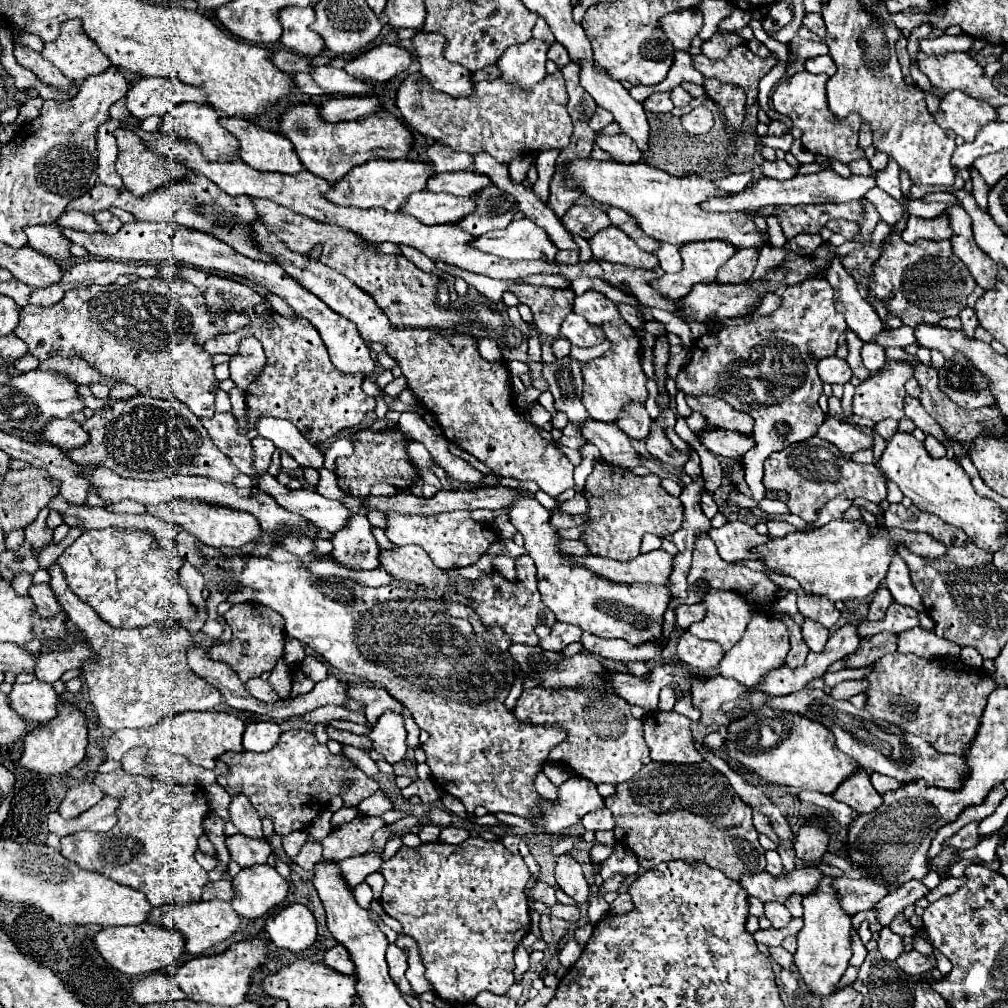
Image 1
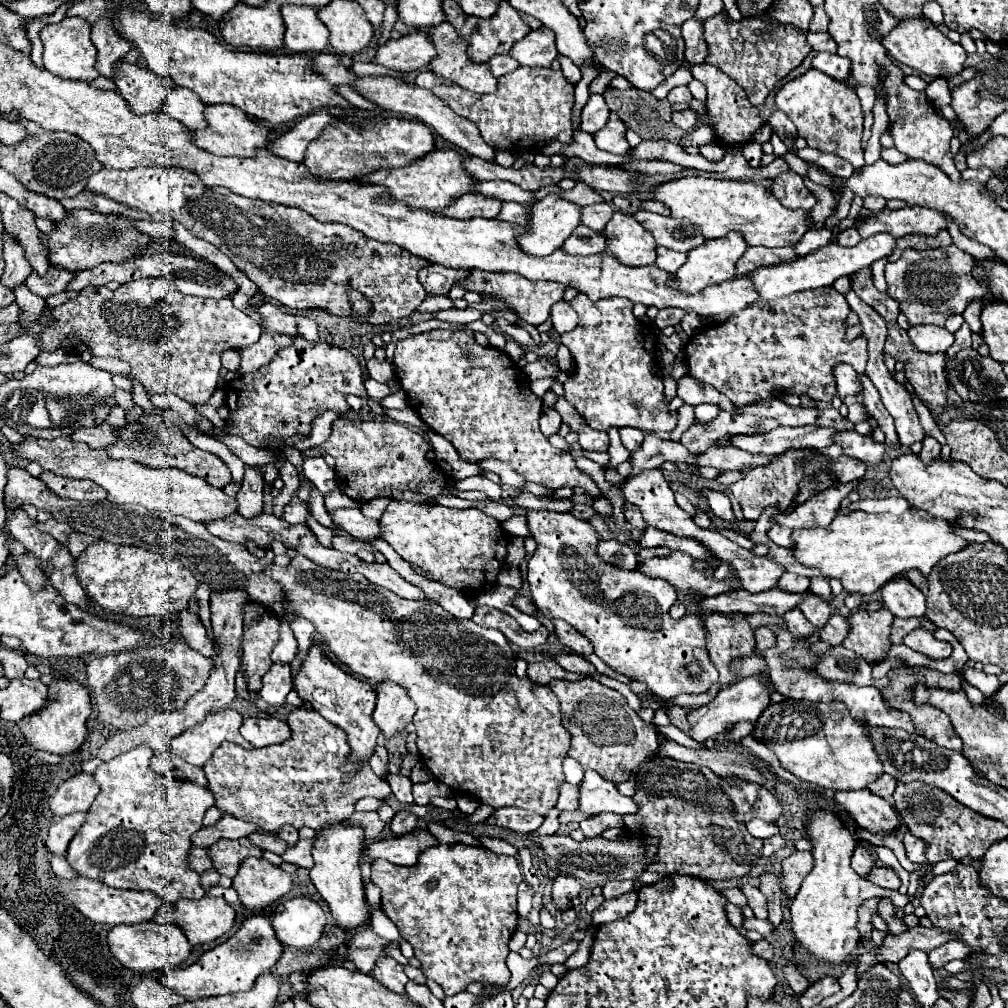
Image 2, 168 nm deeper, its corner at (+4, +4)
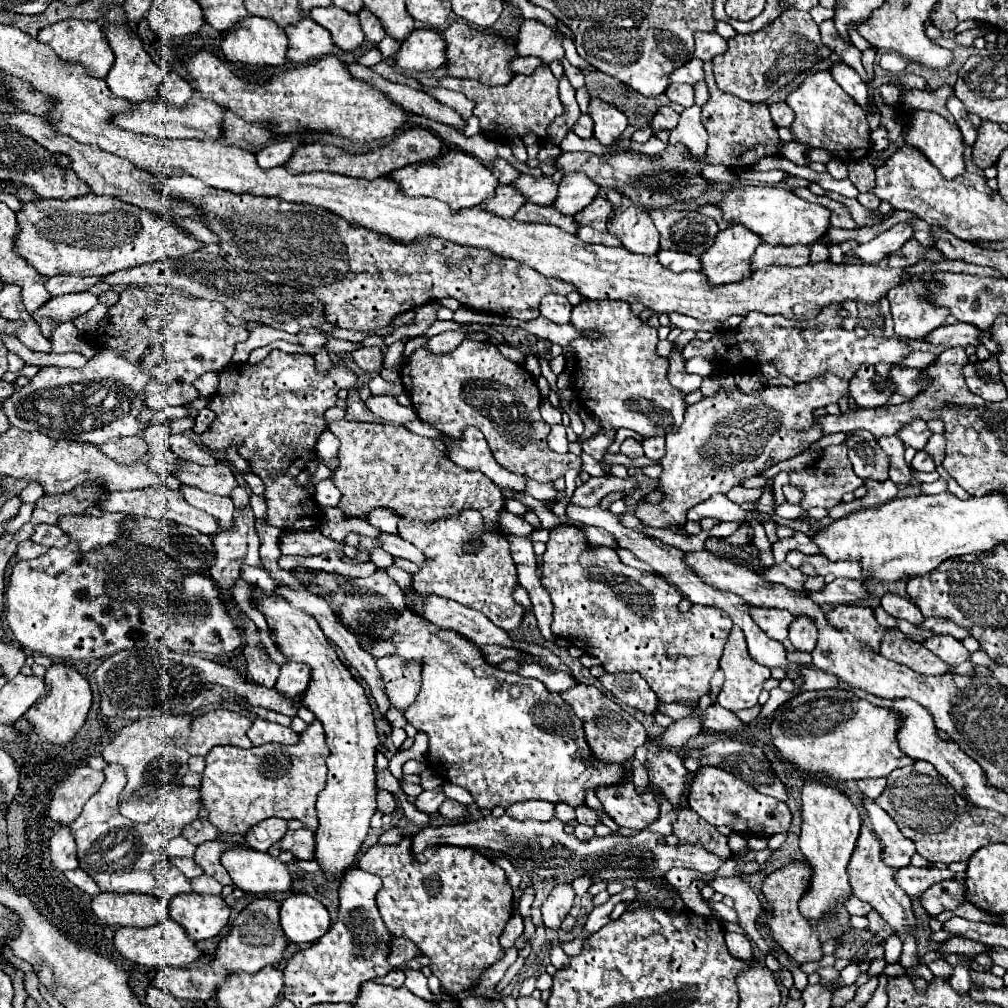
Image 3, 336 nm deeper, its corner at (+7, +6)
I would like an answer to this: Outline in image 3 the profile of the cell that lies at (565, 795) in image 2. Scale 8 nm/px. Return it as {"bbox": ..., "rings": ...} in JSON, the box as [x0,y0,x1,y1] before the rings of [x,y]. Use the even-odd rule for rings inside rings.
{"bbox":[575,806,601,826],"rings":[[[581,806],[581,808],[575,808],[575,812],[577,812],[577,822],[579,824],[587,824],[587,826],[597,826],[599,822],[601,822],[601,816],[595,812],[595,810],[591,810],[591,808],[587,808],[587,806]]]}

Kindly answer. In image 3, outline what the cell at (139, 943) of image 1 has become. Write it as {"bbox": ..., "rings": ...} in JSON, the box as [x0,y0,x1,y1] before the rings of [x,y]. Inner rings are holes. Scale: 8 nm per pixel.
{"bbox":[115,918,199,968],"rings":[[[171,918],[165,922],[157,922],[151,928],[119,928],[115,934],[115,948],[121,956],[125,956],[131,962],[137,962],[141,966],[157,966],[157,968],[187,966],[199,958],[199,950],[195,942]]]}

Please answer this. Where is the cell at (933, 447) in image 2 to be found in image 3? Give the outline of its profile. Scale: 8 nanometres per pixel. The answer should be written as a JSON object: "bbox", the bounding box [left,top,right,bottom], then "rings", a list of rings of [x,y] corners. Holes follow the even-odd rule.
{"bbox":[913,450,935,472],"rings":[[[921,450],[921,452],[917,452],[915,454],[915,458],[913,458],[913,468],[915,470],[919,470],[919,472],[933,472],[935,470],[935,464],[933,464],[933,460]]]}

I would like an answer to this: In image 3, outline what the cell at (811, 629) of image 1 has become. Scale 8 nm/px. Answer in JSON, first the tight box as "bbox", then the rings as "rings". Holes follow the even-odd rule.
{"bbox":[749,608,795,642],"rings":[[[749,608],[751,618],[757,622],[757,626],[773,640],[783,642],[787,638],[789,624],[795,620],[793,614],[787,610],[769,610],[769,608]]]}

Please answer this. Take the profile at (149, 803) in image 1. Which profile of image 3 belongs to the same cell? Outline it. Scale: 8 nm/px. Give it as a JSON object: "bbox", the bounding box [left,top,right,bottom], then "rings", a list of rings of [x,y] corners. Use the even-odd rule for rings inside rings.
{"bbox":[69,764,201,902],"rings":[[[109,764],[103,772],[105,772],[105,784],[87,800],[79,818],[69,826],[69,830],[77,842],[77,856],[79,856],[81,870],[85,870],[103,892],[143,892],[143,894],[159,896],[165,902],[169,902],[177,894],[189,894],[191,892],[189,880],[175,866],[171,866],[167,862],[167,858],[165,858],[165,854],[161,854],[161,850],[165,850],[165,842],[169,842],[169,838],[179,836],[181,830],[197,818],[199,808],[201,808],[199,790],[189,788],[189,786],[169,786],[169,788],[159,788],[159,790],[149,792],[144,801],[151,803],[156,810],[156,815],[147,824],[135,824],[119,814],[119,794],[127,782],[123,768],[117,764]]]}

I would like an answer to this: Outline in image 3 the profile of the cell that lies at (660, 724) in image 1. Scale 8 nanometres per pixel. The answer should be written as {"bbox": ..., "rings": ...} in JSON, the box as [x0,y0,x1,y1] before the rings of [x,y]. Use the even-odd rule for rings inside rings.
{"bbox":[689,738,789,802],"rings":[[[725,738],[725,740],[717,740],[713,744],[709,744],[707,748],[701,750],[693,750],[689,752],[689,758],[701,758],[701,766],[709,764],[709,766],[721,766],[723,770],[729,770],[733,776],[741,778],[745,784],[753,786],[757,792],[767,794],[777,798],[779,802],[787,802],[789,794],[787,794],[787,786],[779,780],[779,776],[775,774],[775,770],[771,768],[771,762],[765,758],[763,750],[751,742],[743,742],[743,740],[733,740],[733,738]]]}

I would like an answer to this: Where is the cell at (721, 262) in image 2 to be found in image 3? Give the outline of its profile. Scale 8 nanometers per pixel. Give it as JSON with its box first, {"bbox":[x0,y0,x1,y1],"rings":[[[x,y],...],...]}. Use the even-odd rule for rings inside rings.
{"bbox":[701,224,761,284],"rings":[[[735,224],[721,230],[713,246],[701,256],[703,274],[711,284],[729,284],[749,278],[751,258],[755,248],[761,244],[759,234],[745,230],[745,226]]]}

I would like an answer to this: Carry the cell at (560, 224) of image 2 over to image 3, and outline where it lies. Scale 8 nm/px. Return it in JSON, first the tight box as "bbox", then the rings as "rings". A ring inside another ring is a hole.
{"bbox":[555,172,599,216],"rings":[[[569,172],[559,182],[559,196],[555,200],[555,208],[567,216],[575,216],[581,208],[589,206],[593,198],[599,194],[599,186],[583,172]]]}

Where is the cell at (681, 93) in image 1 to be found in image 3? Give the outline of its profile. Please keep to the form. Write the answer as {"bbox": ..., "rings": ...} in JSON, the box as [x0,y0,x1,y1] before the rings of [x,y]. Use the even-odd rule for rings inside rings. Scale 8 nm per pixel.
{"bbox":[665,84,695,106],"rings":[[[671,84],[665,94],[671,102],[677,102],[681,106],[695,104],[695,92],[693,92],[693,86],[689,86],[689,84]]]}

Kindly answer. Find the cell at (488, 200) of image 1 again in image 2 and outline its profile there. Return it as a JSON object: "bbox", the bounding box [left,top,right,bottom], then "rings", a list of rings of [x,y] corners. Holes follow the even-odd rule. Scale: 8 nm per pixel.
{"bbox":[496,202,530,224],"rings":[[[502,202],[502,208],[500,208],[500,214],[496,216],[496,220],[508,222],[508,224],[526,224],[528,214],[530,214],[530,210],[524,208],[522,204]]]}

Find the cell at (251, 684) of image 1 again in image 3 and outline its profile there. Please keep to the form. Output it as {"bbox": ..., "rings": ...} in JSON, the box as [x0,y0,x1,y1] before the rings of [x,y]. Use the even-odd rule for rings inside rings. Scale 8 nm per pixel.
{"bbox":[275,662,311,696],"rings":[[[287,662],[285,666],[281,666],[281,676],[279,676],[275,688],[287,696],[297,696],[307,690],[309,682],[311,682],[309,666],[297,664],[297,662]]]}

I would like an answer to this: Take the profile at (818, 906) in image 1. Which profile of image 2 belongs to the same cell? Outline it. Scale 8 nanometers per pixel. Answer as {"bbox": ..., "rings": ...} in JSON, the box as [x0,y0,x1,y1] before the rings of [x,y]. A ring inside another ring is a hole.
{"bbox":[790,810,910,964],"rings":[[[816,810],[806,826],[808,838],[814,842],[814,868],[802,882],[796,898],[790,902],[792,932],[798,944],[818,960],[842,964],[856,948],[860,934],[856,932],[856,908],[873,897],[888,897],[898,909],[904,908],[910,899],[896,890],[884,889],[860,878],[850,868],[850,856],[856,848],[856,840],[846,830],[844,822],[830,810]]]}

